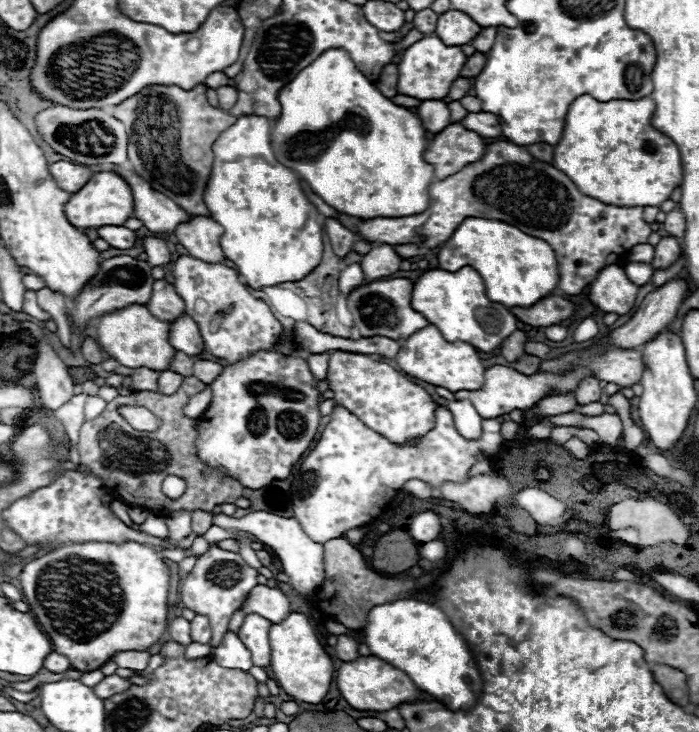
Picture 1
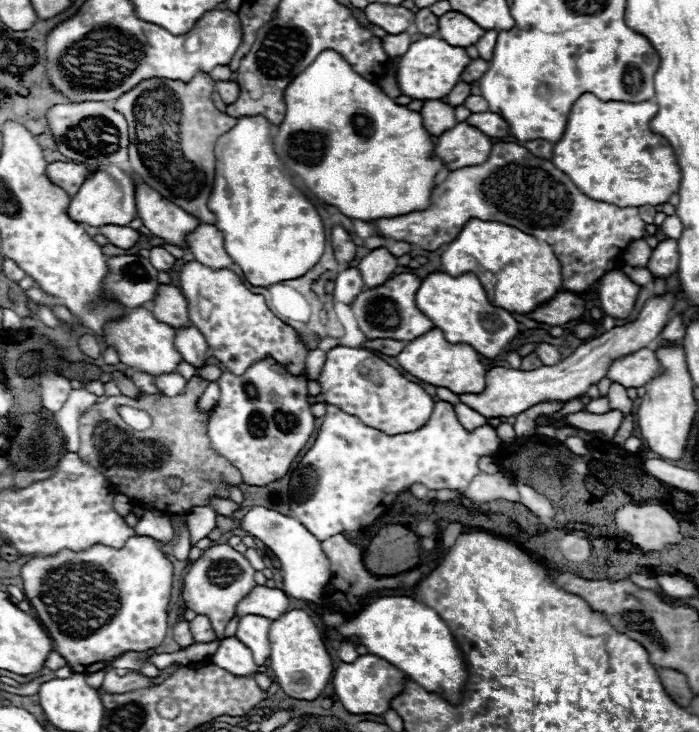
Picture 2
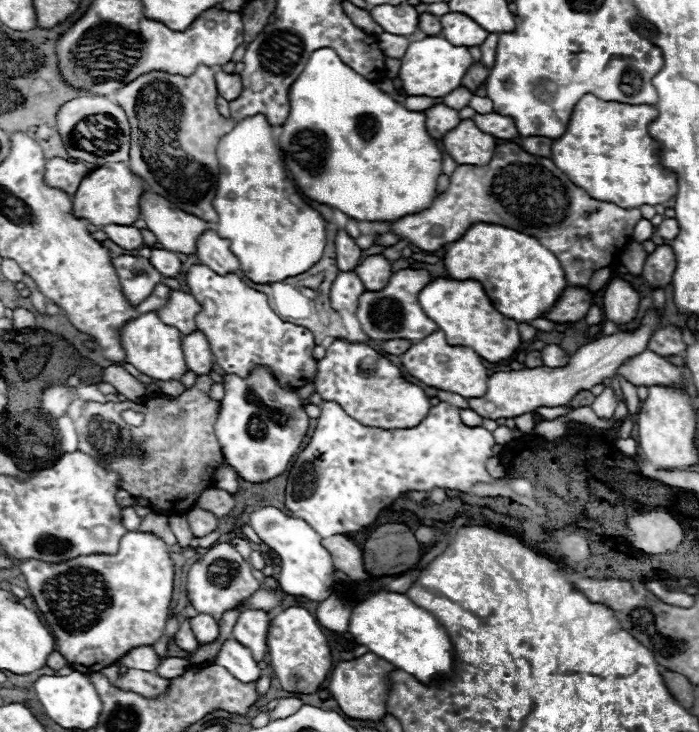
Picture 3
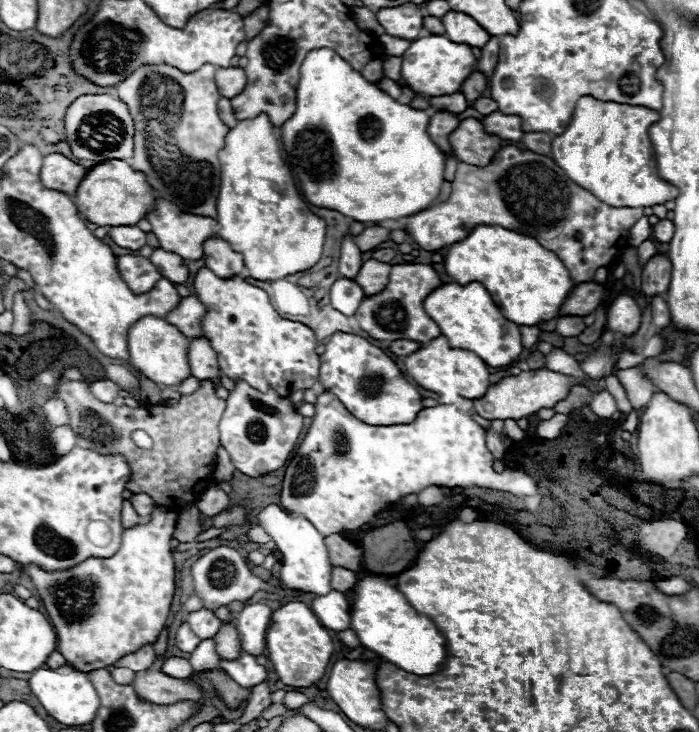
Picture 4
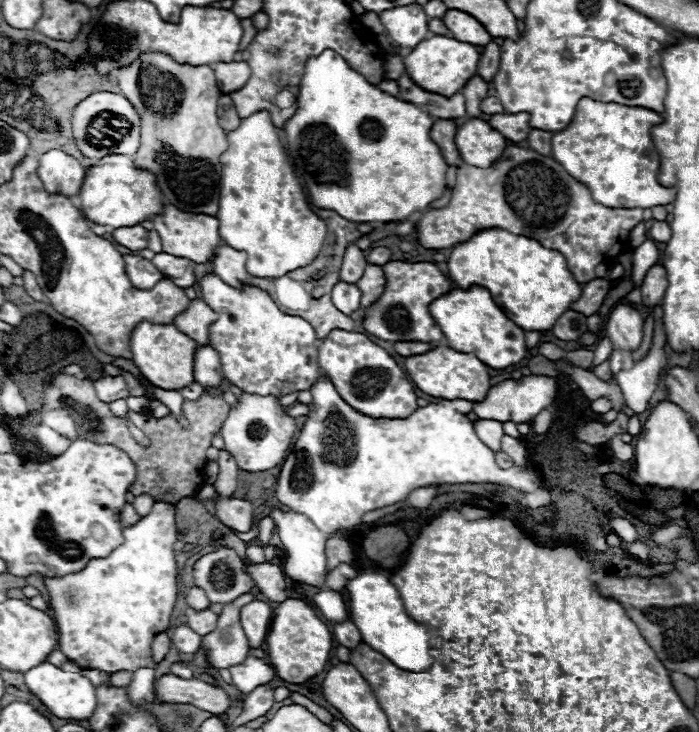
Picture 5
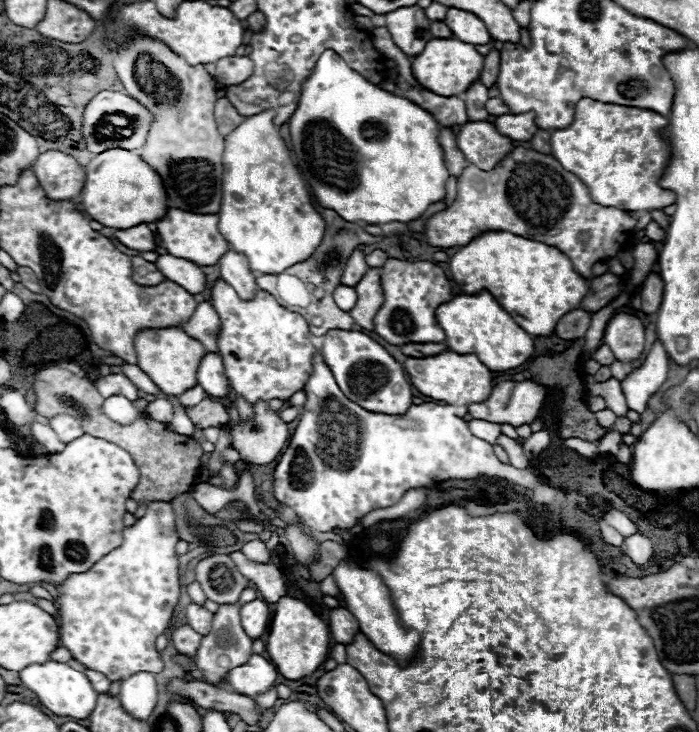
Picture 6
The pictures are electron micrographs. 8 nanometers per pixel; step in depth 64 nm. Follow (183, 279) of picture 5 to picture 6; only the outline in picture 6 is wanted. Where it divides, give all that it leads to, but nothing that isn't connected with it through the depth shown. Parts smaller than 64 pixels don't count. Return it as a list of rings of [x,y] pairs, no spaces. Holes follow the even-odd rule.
[[[160,254],[154,264],[168,280],[176,282],[190,294],[198,294],[206,288],[206,278],[200,266],[196,266],[194,262],[186,258],[174,258],[172,254]]]

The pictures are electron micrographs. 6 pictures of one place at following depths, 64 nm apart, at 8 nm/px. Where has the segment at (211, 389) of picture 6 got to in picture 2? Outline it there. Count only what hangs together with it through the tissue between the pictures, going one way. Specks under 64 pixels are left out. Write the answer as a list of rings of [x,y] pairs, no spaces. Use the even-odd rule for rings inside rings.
[[[196,326],[176,328],[174,346],[176,346],[176,350],[182,354],[182,358],[184,358],[186,362],[190,362],[192,366],[202,366],[202,364],[206,364],[206,356],[208,356],[206,338],[202,336],[202,332],[200,332]]]

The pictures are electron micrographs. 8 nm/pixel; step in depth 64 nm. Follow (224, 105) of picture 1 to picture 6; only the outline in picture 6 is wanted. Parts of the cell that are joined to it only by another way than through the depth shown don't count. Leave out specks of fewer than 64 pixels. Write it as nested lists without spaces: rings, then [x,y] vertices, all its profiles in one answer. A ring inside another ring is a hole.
[[[228,56],[220,58],[216,62],[216,82],[220,82],[224,88],[238,86],[246,78],[250,78],[254,70],[254,64],[248,56]]]

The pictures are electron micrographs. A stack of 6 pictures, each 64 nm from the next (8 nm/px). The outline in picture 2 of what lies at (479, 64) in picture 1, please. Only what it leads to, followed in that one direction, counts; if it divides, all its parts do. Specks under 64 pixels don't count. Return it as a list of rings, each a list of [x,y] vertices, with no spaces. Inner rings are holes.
[[[476,58],[476,60],[472,60],[466,68],[464,68],[464,72],[462,72],[462,80],[464,82],[474,82],[474,80],[478,80],[484,72],[488,70],[488,62],[486,60],[482,60],[482,58]]]

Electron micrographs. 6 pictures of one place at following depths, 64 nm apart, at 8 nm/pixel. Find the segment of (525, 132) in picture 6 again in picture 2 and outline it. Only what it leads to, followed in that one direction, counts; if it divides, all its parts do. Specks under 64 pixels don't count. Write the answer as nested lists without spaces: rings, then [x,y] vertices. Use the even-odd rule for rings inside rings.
[[[482,112],[482,114],[470,114],[466,118],[466,124],[474,126],[476,130],[480,130],[482,134],[490,136],[490,138],[504,138],[510,136],[508,132],[508,124],[502,116],[494,114],[494,112]]]

